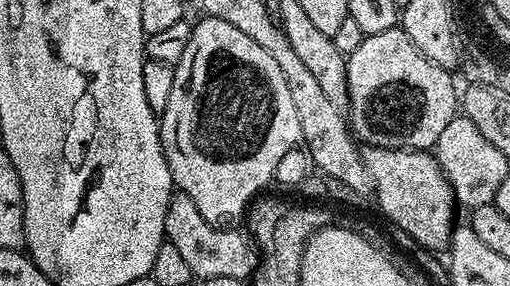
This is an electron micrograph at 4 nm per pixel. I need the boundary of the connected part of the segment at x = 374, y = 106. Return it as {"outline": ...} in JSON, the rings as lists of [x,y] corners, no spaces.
{"outline":[[[401,28],[368,34],[347,60],[347,105],[349,125],[354,137],[367,146],[390,150],[430,151],[441,136],[445,124],[457,117],[457,90],[452,71],[433,64],[409,40]]]}

